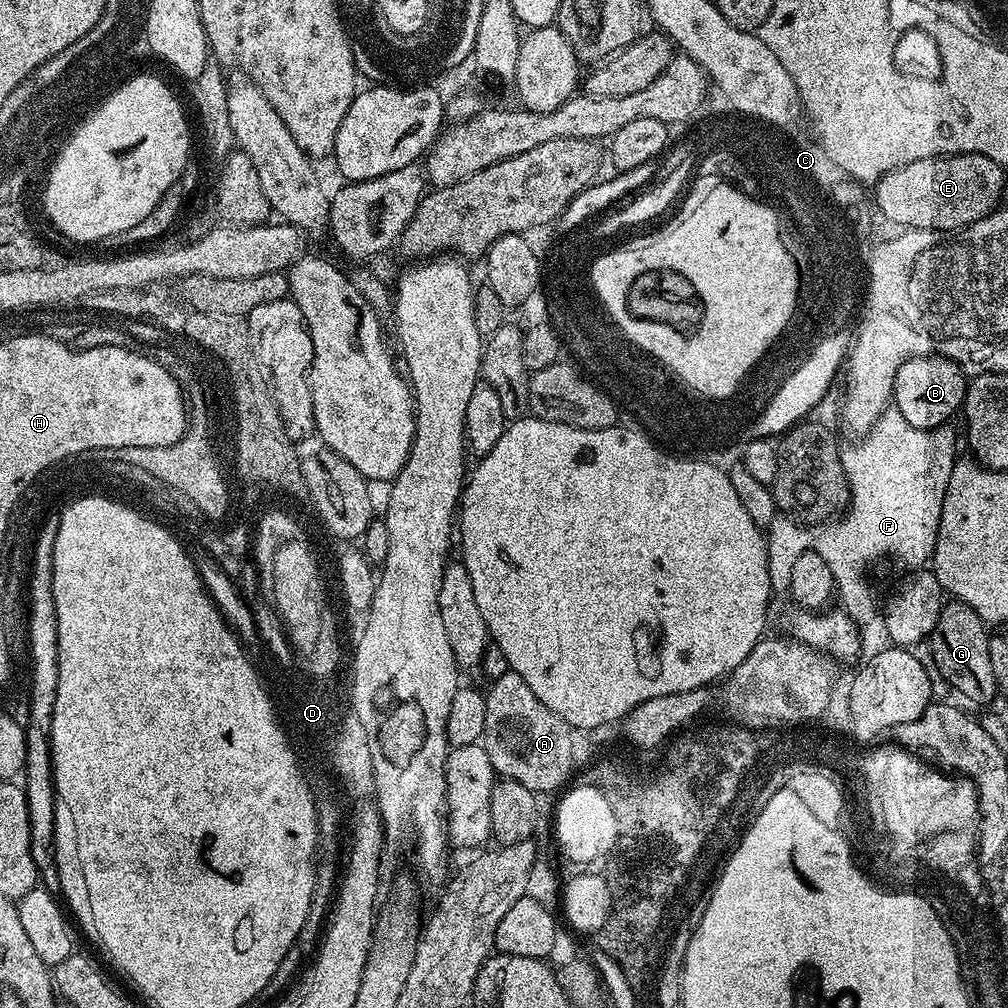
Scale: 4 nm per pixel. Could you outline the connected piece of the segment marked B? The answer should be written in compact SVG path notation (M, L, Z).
M918 356L904 360L902 366L898 366L892 404L912 426L928 431L947 425L951 416L963 409L967 392L968 380L960 365L947 360L945 356Z

